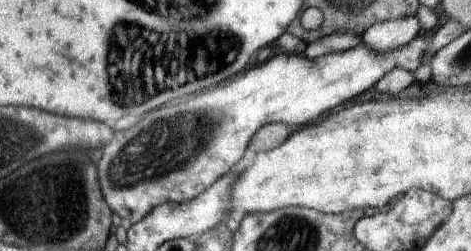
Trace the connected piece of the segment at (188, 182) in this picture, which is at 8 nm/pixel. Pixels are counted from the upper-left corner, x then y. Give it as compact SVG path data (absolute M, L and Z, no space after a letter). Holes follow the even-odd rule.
M433 31L420 33L415 39L409 41L407 45L403 45L403 47L399 47L399 49L393 49L393 51L389 51L389 53L383 53L383 55L379 55L379 53L367 49L365 43L362 42L357 47L353 47L353 49L329 53L329 55L321 55L321 57L317 57L317 59L307 59L307 57L295 53L274 53L275 57L272 55L271 59L268 59L263 65L253 67L248 71L245 70L245 73L243 73L241 77L229 81L225 87L219 85L219 87L211 89L209 93L205 91L205 93L201 93L201 95L195 95L195 97L191 97L191 99L185 99L185 101L179 103L179 105L163 105L163 107L155 109L155 111L149 111L133 129L123 131L123 133L121 133L121 131L115 131L111 143L109 143L107 147L103 147L103 153L99 155L101 161L99 161L99 165L97 165L97 181L99 181L101 193L103 193L103 201L109 205L109 209L111 209L112 213L119 215L121 219L129 219L132 224L141 221L145 215L163 203L183 203L191 201L191 199L201 195L205 189L211 187L217 179L239 167L239 161L241 161L241 158L245 155L245 149L247 149L251 138L260 127L265 127L268 123L283 123L283 125L287 125L287 127L296 130L303 127L305 123L317 123L317 121L321 121L321 117L329 115L331 109L333 109L337 103L341 105L341 103L345 103L345 101L349 101L349 99L353 99L367 90L375 89L377 81L383 79L389 71L393 71L393 69L399 67L399 69L405 69L405 71L414 74L417 68L425 63L425 61L423 61L423 51L429 47L431 37L433 37ZM187 115L193 115L193 123L185 119Z

